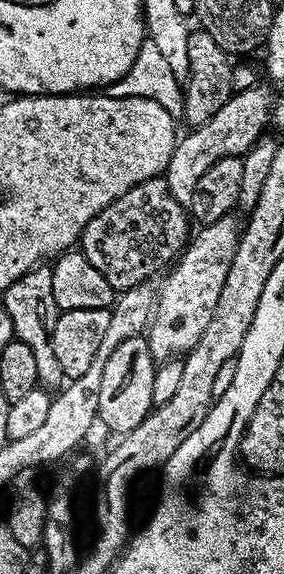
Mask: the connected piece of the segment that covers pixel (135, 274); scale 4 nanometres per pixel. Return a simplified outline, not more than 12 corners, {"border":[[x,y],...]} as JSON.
{"border":[[158,176],[80,232],[112,289],[167,270],[190,240],[185,206]]}

